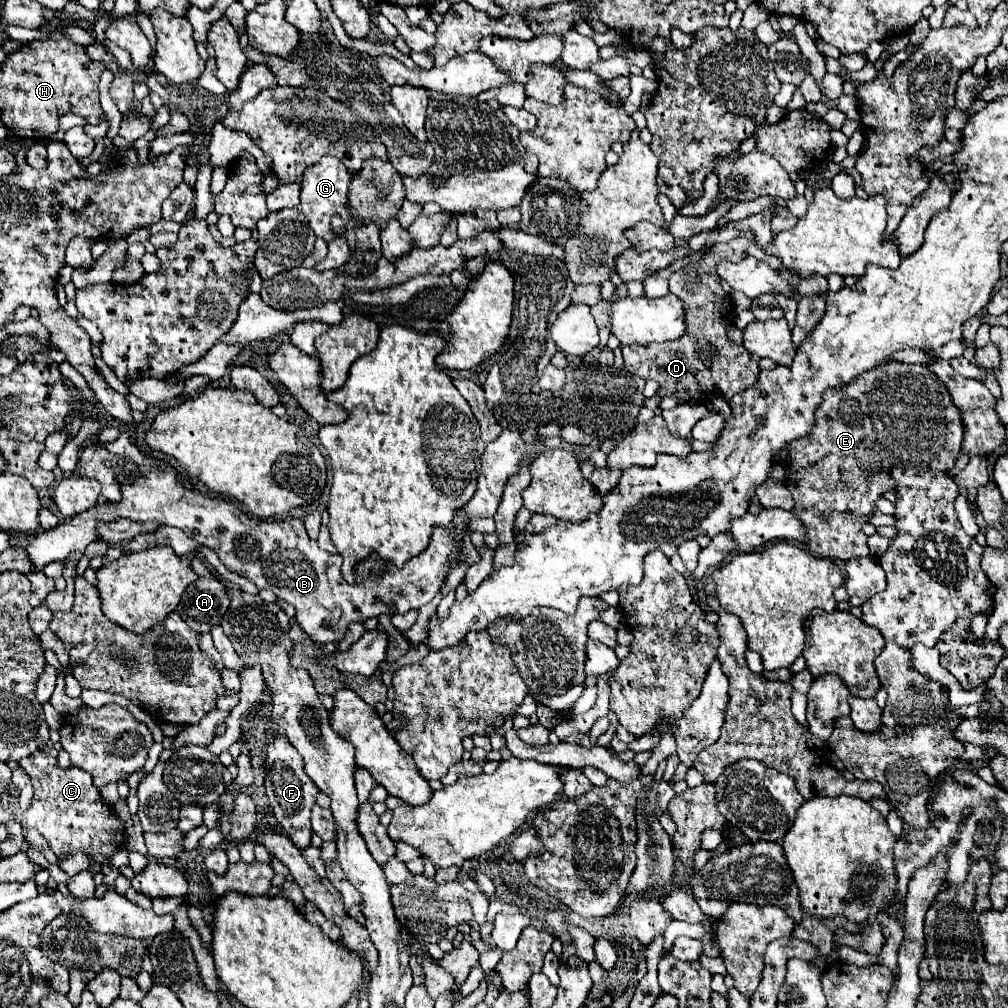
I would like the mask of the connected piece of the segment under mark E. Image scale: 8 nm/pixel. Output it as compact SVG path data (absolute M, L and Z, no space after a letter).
M900 361L886 363L874 371L868 371L866 375L860 375L840 391L826 391L824 401L816 411L816 425L812 433L788 445L792 457L788 463L786 487L796 503L792 513L802 519L808 533L808 543L804 547L812 555L842 561L870 555L866 535L860 529L876 511L876 501L882 499L886 491L894 491L890 469L912 467L918 471L948 471L958 459L960 445L960 413L954 407L946 385L926 365L906 365Z

